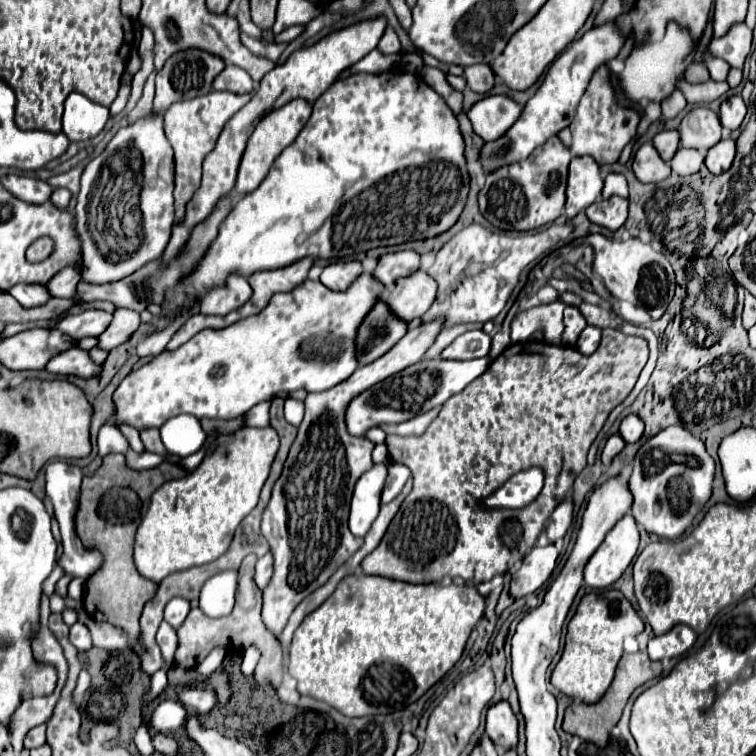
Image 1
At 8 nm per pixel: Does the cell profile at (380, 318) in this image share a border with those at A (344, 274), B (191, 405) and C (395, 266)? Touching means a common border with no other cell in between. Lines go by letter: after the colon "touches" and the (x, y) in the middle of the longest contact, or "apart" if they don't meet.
A: apart
B: touches (360, 329)
C: apart

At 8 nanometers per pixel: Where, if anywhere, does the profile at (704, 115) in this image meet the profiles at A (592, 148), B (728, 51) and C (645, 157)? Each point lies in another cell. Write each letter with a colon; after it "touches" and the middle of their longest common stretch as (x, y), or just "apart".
A: apart
B: apart
C: apart

